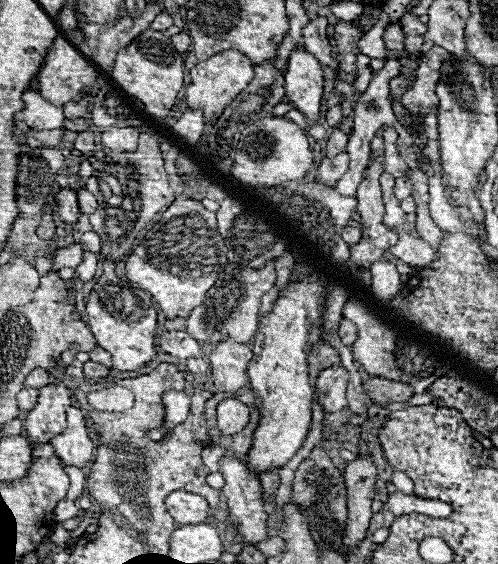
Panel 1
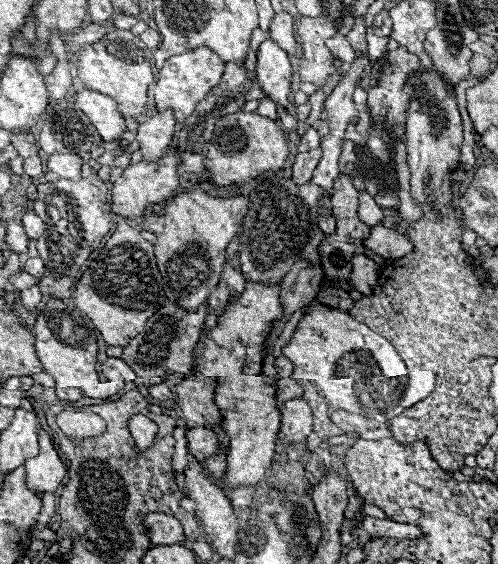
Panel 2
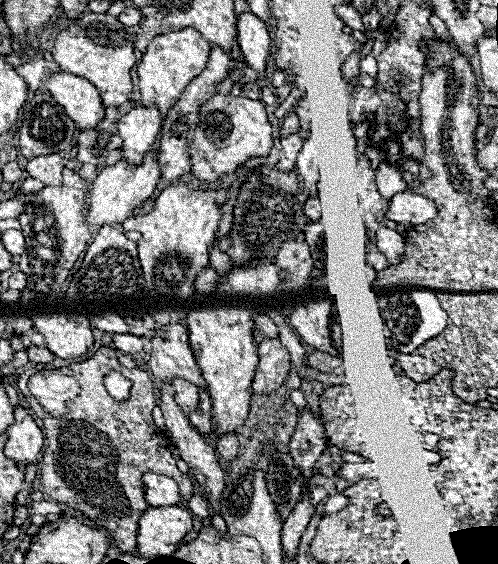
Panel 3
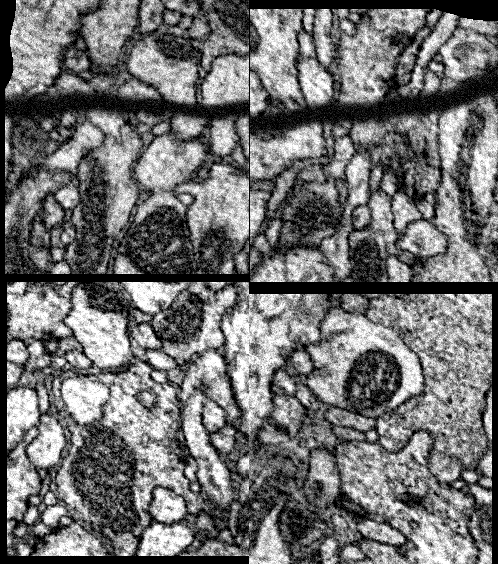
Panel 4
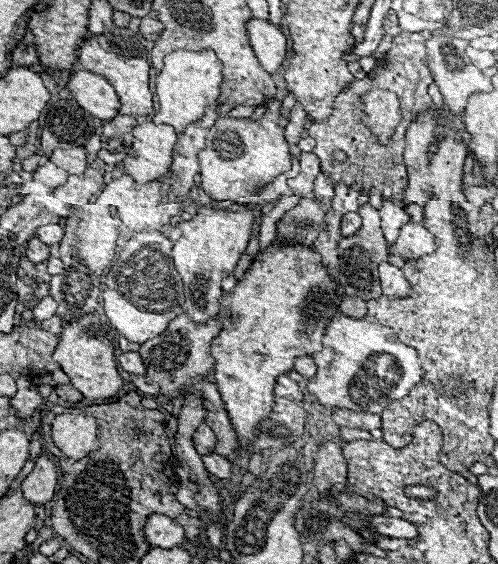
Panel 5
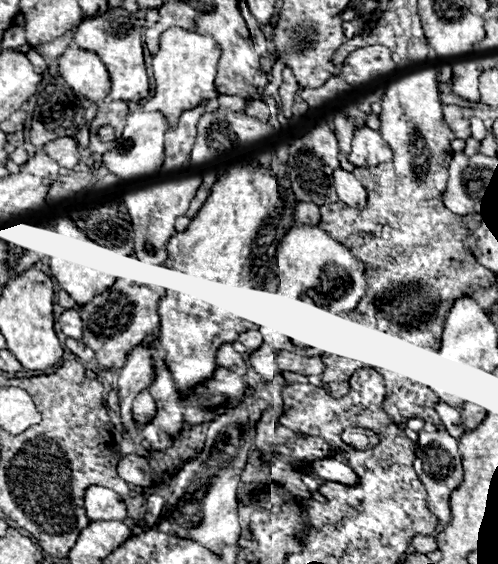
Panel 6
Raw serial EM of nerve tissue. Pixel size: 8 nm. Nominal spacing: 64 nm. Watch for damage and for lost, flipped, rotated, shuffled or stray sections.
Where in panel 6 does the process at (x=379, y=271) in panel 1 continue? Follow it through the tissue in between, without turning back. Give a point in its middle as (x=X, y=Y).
(x=351, y=192)

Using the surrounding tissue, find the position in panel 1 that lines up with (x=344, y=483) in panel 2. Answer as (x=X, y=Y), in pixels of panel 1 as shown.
(x=376, y=455)

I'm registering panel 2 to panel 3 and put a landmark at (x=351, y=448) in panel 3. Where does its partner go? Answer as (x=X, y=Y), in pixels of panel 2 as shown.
(x=376, y=502)

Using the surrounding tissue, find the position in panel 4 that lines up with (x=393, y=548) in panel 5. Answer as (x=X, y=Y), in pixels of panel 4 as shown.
(x=381, y=554)

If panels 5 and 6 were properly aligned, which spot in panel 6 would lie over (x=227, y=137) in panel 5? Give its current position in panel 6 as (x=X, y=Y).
(x=221, y=126)

